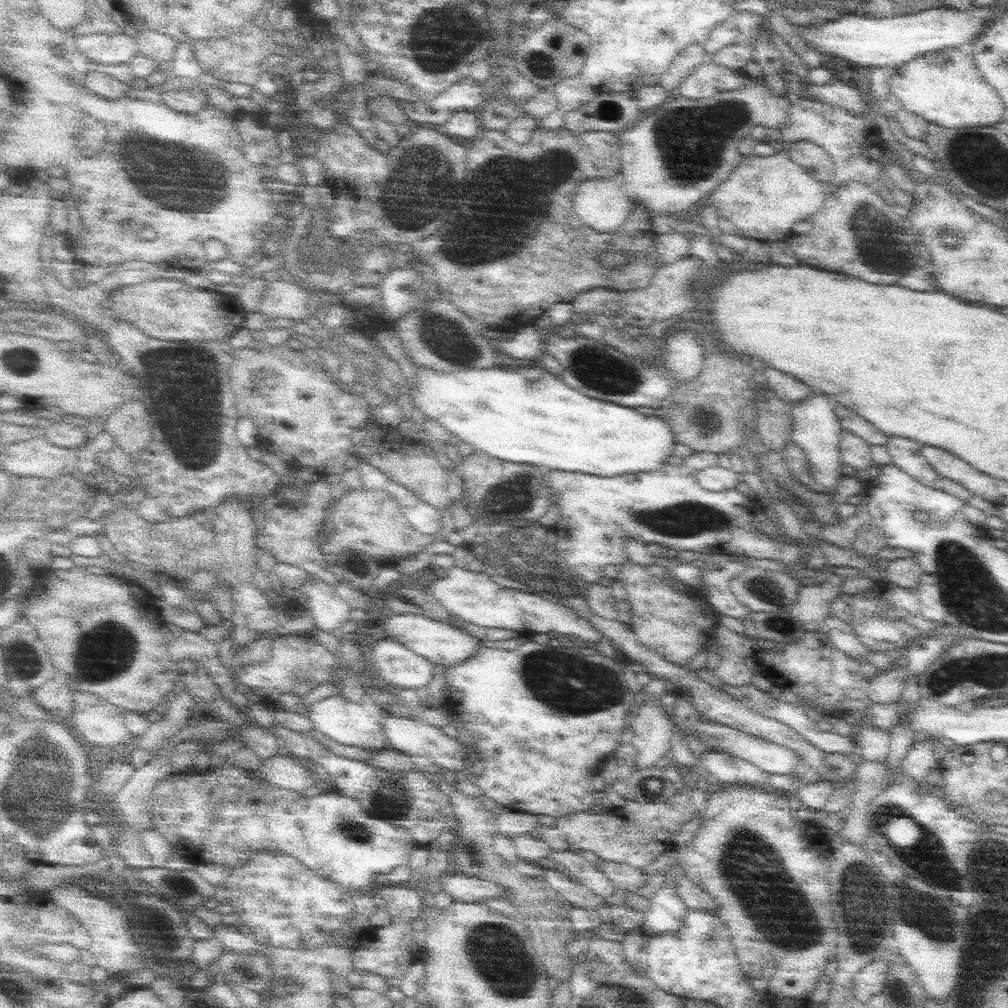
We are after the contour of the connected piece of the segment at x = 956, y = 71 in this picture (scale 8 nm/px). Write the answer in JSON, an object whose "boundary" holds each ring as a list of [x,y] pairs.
{"boundary":[[[949,48],[940,50],[940,54],[936,52],[924,54],[924,58],[916,58],[896,69],[896,73],[888,74],[888,84],[892,94],[900,98],[905,110],[922,116],[932,124],[944,128],[962,128],[962,126],[972,128],[972,126],[998,125],[1003,121],[1005,106],[1002,98],[998,96],[994,86],[990,86],[984,80],[982,72],[974,62],[974,55],[968,49]]]}

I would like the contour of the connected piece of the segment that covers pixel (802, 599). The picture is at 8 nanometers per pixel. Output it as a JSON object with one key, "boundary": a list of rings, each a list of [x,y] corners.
{"boundary":[[[832,574],[818,586],[801,586],[798,599],[793,604],[792,616],[799,620],[807,632],[821,631],[825,620],[831,616],[831,603],[841,598],[842,576]]]}

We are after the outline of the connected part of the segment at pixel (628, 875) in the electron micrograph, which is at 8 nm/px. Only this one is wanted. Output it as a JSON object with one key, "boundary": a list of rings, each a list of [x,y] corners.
{"boundary":[[[600,859],[597,866],[617,889],[636,892],[644,886],[649,886],[645,871],[631,864]]]}

